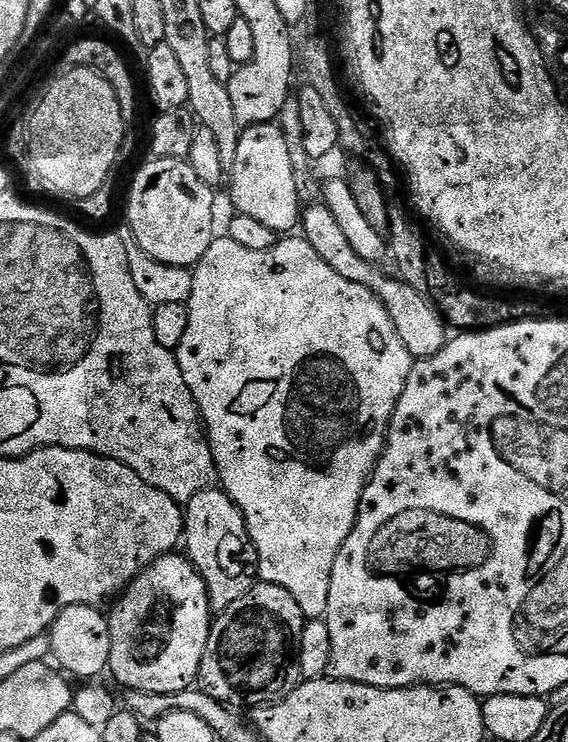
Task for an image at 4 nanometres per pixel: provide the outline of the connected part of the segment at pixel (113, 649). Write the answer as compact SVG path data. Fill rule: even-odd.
M184 554L159 556L146 570L139 572L131 584L115 601L108 616L110 626L110 658L107 671L128 692L150 694L174 694L197 683L202 654L206 654L206 642L210 638L214 613L202 574Z

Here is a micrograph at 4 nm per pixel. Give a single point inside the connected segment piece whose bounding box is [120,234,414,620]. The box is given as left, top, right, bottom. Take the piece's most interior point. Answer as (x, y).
(296, 373)

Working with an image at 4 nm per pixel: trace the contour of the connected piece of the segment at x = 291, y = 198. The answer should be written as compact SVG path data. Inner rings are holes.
M279 123L249 124L240 133L238 152L234 164L230 168L230 184L232 180L232 204L235 211L246 218L254 218L262 222L262 226L270 226L277 234L288 234L292 227L302 220L302 201L300 191L294 178L294 166L290 162L290 146L286 146L286 138Z

